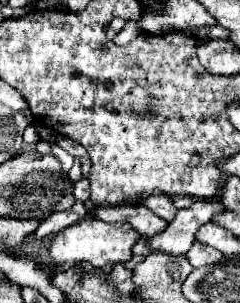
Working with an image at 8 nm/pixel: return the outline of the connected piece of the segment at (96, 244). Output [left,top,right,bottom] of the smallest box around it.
[50,218,140,268]

